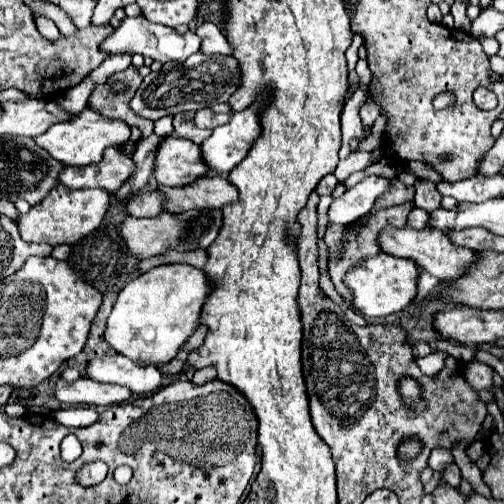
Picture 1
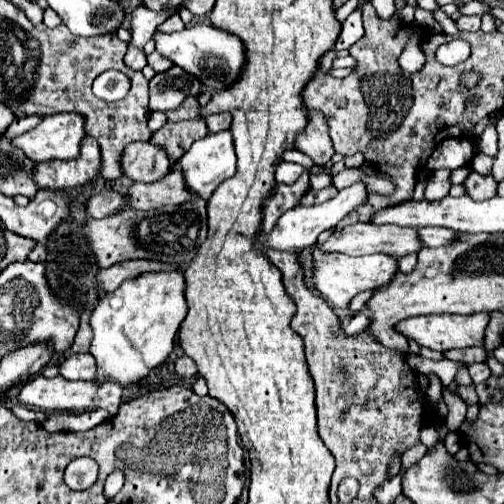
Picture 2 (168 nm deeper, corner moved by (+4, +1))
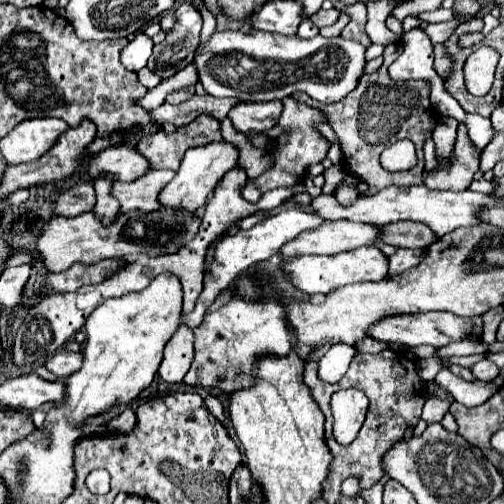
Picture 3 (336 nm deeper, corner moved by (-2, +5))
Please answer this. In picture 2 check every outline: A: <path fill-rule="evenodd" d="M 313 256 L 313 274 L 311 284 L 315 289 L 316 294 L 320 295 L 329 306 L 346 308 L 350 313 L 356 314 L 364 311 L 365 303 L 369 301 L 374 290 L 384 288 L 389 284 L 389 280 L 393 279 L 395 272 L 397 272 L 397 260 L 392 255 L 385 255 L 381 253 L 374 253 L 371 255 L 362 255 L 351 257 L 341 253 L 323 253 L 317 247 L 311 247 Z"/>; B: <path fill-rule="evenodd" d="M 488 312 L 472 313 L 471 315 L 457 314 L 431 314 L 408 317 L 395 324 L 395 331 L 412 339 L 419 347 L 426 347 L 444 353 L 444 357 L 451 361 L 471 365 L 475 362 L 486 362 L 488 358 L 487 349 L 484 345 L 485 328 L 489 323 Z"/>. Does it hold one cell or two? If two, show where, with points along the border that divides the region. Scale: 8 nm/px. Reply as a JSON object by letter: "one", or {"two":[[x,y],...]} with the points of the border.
{"A":{"two":[[373,290],[370,288],[362,290],[349,302],[347,308]]},"B":{"two":[[482,346],[453,348],[444,353]]}}

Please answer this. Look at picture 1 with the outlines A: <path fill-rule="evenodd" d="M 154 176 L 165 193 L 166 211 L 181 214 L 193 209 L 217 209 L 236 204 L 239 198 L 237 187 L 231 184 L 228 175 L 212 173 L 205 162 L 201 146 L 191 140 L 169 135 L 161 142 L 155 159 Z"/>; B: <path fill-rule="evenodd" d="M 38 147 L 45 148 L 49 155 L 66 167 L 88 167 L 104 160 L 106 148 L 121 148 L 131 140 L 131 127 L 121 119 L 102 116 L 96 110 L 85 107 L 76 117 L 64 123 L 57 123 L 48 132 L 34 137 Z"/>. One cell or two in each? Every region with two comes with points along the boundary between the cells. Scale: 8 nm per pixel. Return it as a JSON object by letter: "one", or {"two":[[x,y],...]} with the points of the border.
{"A":{"two":[[211,173],[203,175],[183,186],[160,185]]},"B":"one"}

